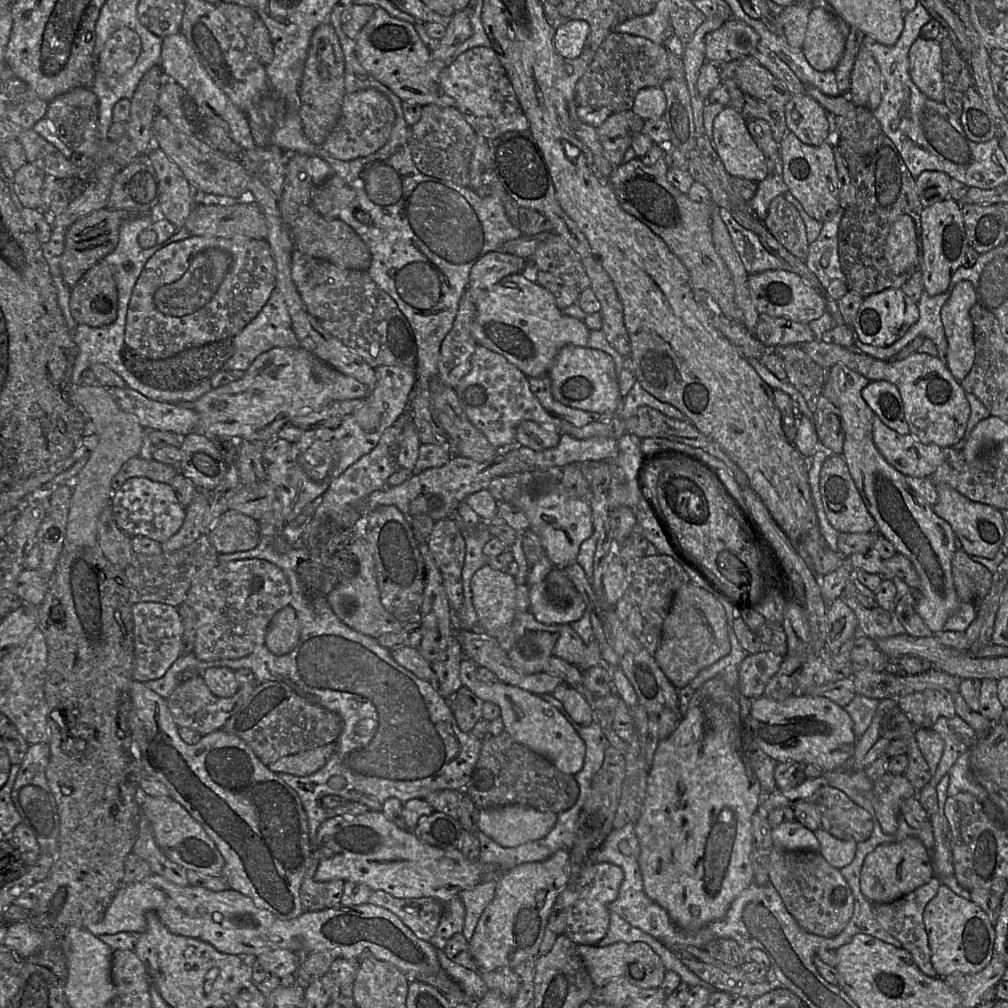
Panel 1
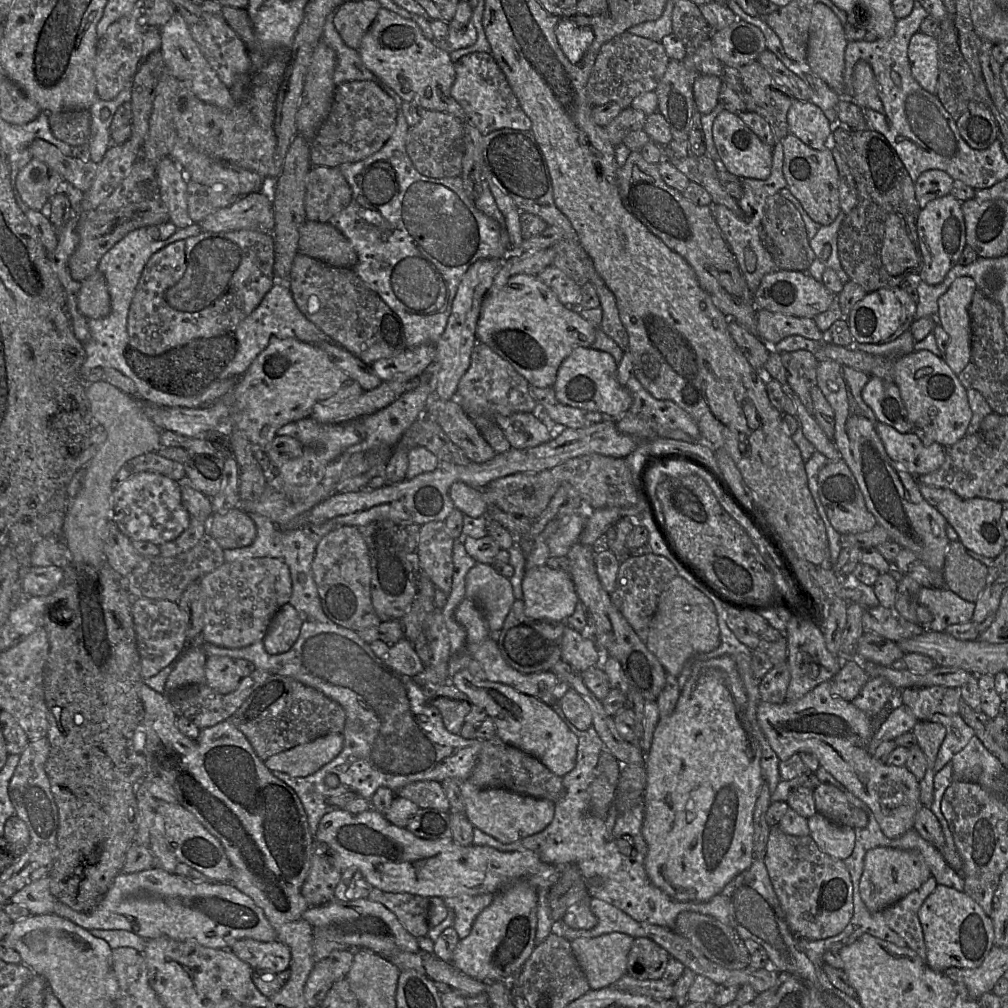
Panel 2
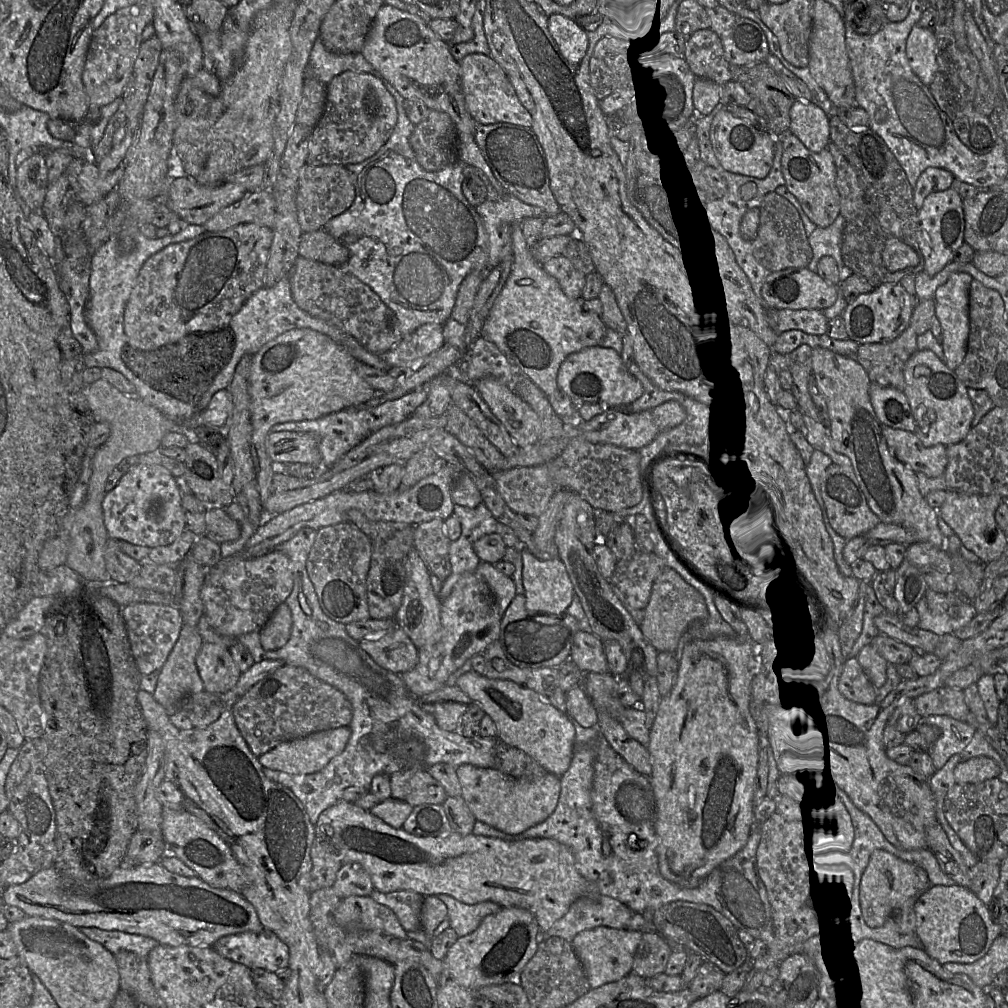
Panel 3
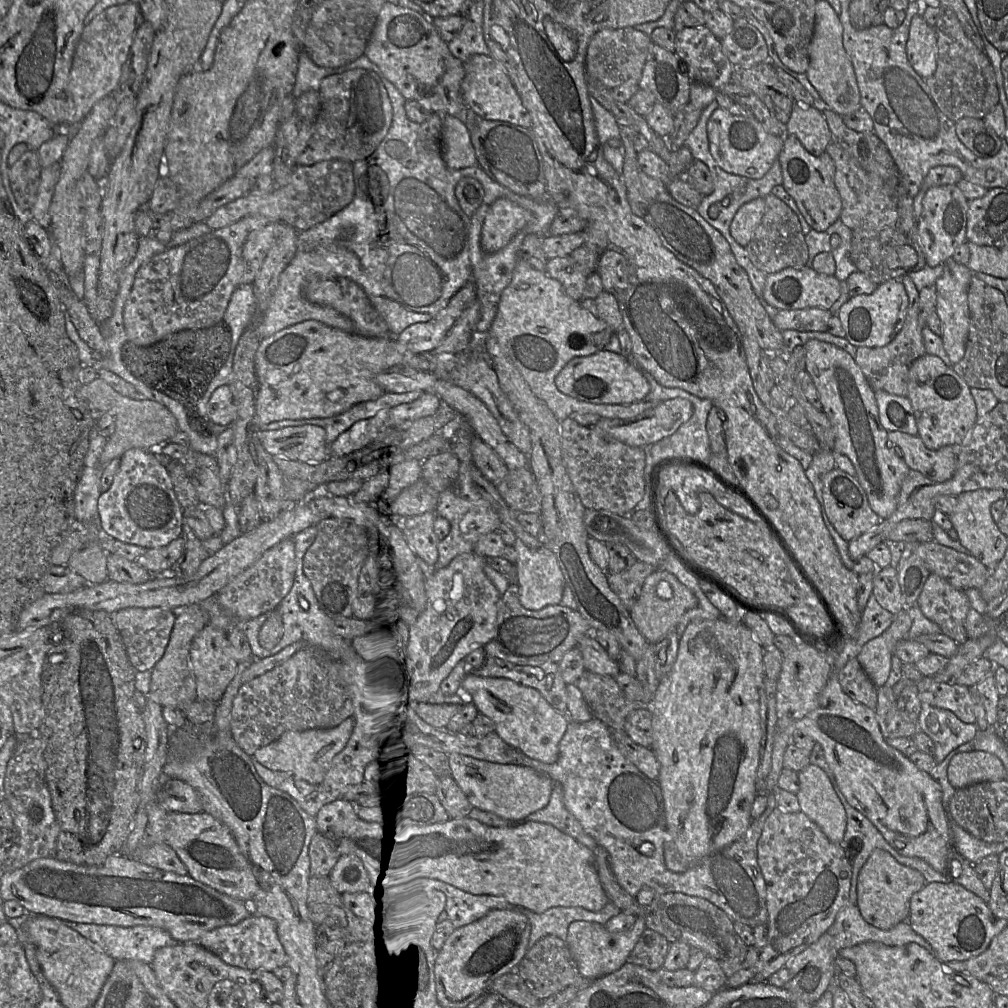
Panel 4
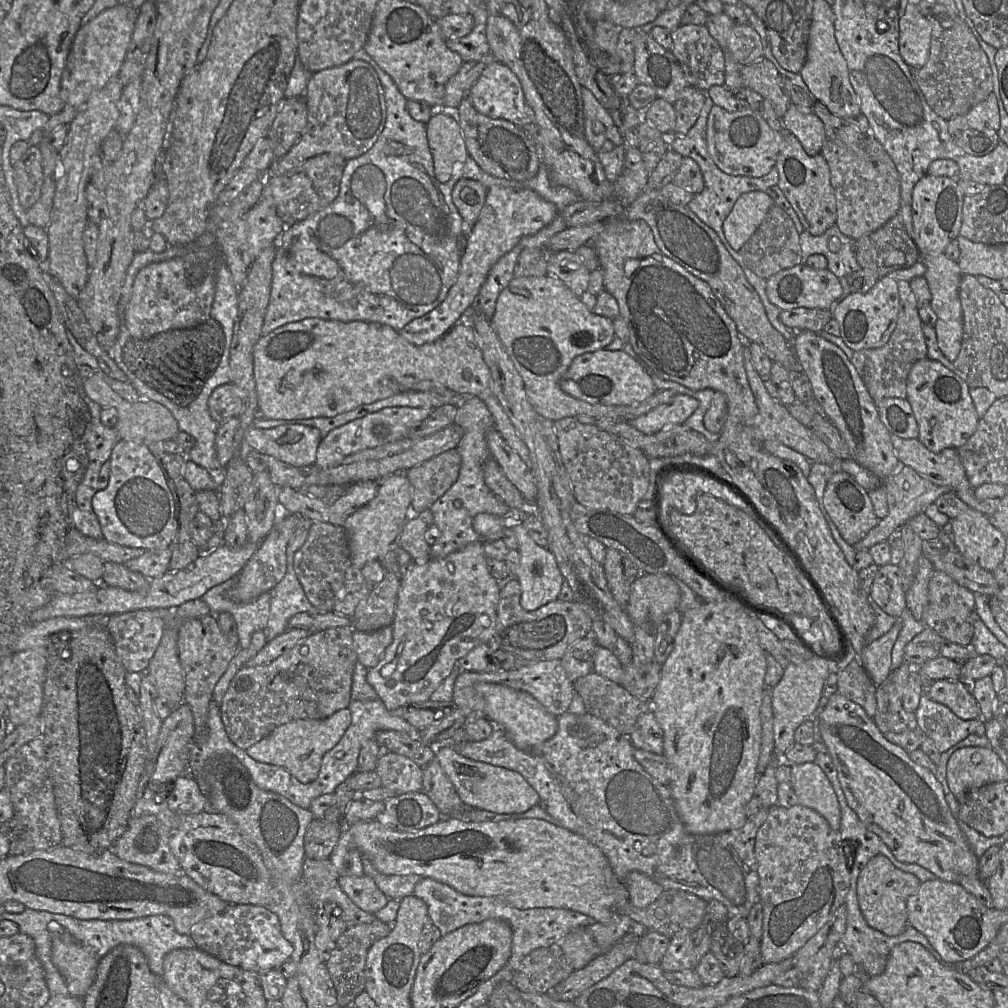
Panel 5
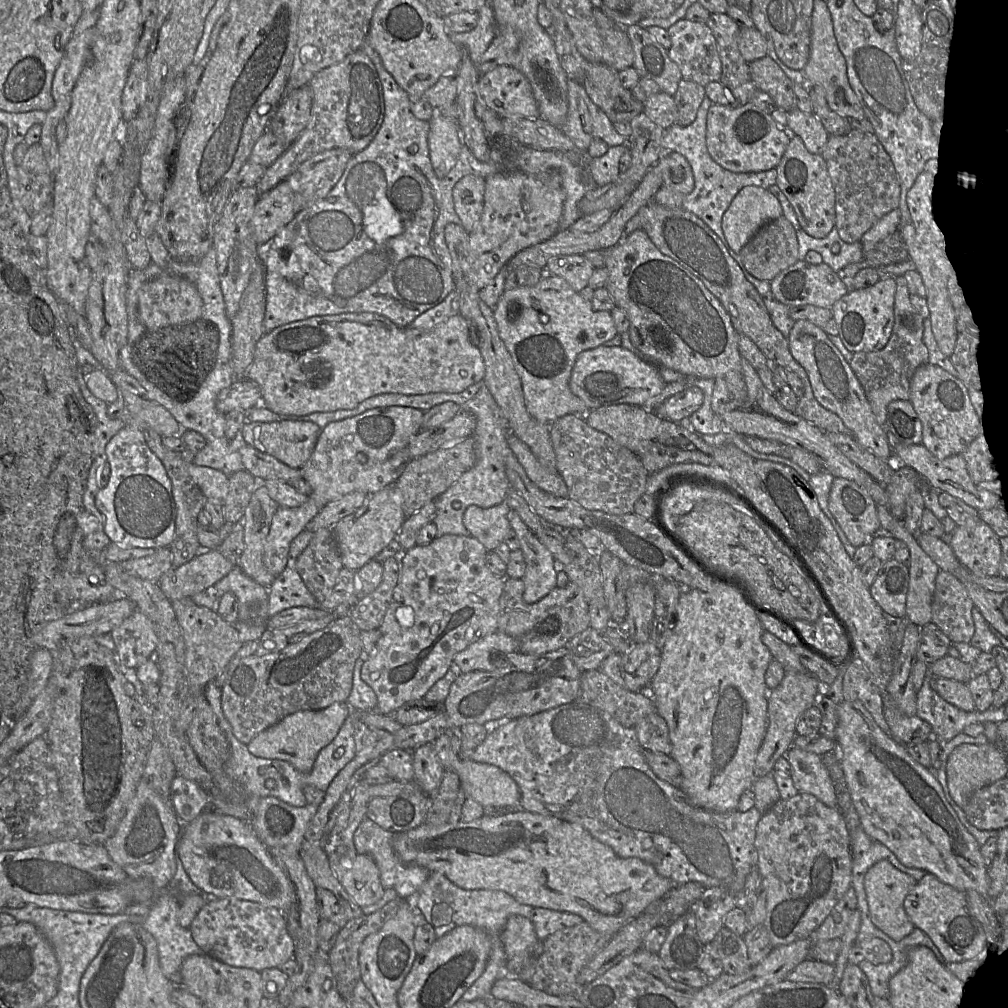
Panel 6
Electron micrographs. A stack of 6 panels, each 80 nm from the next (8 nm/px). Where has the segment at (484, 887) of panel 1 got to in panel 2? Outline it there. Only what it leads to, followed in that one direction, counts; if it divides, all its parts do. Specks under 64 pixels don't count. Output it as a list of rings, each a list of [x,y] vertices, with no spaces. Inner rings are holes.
[[[484,893],[479,895],[462,895],[457,897],[442,898],[447,908],[454,911],[455,919],[453,928],[460,939],[469,935],[476,917],[490,905],[494,894]]]

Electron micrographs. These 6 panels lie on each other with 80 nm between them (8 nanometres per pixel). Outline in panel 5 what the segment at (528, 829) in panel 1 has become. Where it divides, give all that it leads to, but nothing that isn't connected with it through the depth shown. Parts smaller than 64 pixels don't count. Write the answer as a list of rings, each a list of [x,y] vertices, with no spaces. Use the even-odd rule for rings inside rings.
[[[450,745],[437,747],[436,759],[468,808],[496,814],[519,814],[540,803],[536,790],[516,771],[466,758]]]

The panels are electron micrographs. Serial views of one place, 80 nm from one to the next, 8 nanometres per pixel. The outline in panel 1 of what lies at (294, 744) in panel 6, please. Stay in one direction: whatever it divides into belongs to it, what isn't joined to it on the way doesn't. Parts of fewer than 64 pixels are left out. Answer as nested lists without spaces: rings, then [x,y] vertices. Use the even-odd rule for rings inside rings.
[[[335,742],[328,743],[298,754],[284,756],[267,767],[276,774],[288,773],[295,776],[308,776],[320,769],[333,755],[335,749]]]

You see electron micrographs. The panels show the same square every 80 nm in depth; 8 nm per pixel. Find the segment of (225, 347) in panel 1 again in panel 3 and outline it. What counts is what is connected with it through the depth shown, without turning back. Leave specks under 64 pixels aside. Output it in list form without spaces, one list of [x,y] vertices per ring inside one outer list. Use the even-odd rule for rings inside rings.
[[[229,326],[214,332],[187,334],[174,343],[151,351],[135,349],[127,344],[122,350],[122,359],[150,387],[180,401],[197,405],[197,412],[200,412],[208,407],[213,396],[206,392],[230,361],[234,349],[235,334]]]

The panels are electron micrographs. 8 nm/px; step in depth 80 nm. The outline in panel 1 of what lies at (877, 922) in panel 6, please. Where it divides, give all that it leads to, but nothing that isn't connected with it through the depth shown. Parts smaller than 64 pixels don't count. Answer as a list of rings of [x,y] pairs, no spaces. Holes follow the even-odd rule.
[[[907,837],[881,844],[865,857],[860,874],[861,890],[873,904],[890,903],[926,885],[934,874],[933,860],[924,844],[915,837]]]

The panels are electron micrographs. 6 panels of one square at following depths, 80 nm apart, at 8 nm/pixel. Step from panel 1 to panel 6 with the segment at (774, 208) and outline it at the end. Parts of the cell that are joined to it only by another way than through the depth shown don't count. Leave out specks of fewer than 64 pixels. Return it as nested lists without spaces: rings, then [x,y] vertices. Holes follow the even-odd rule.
[[[784,217],[762,225],[739,253],[754,278],[771,282],[798,259],[798,241],[792,224]]]

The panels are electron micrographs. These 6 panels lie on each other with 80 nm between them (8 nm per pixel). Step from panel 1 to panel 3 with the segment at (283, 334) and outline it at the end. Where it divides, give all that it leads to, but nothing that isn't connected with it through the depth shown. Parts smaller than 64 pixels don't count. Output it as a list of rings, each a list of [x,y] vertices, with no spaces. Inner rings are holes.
[[[289,276],[281,279],[273,287],[263,287],[256,291],[245,302],[239,312],[232,317],[230,327],[235,334],[235,349],[228,364],[216,376],[206,392],[209,396],[214,396],[215,393],[222,389],[228,389],[236,367],[244,355],[255,355],[266,343],[292,329],[306,328],[325,334],[344,347],[356,360],[383,371],[388,372],[390,369],[382,355],[376,355],[367,351],[351,335],[299,308],[292,296]]]

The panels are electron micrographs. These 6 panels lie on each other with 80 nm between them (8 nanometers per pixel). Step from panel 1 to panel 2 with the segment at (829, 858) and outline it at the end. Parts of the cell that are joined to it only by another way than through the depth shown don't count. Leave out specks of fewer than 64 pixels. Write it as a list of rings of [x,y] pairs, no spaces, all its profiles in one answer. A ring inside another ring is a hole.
[[[818,812],[807,822],[810,836],[822,852],[842,861],[852,855],[856,844],[854,828],[836,824]]]

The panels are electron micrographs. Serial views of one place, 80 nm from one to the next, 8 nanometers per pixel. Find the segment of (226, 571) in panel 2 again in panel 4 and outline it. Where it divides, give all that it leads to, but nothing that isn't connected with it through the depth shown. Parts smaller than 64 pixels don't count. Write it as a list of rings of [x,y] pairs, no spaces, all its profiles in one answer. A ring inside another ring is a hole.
[[[292,538],[266,550],[253,564],[233,577],[216,595],[218,604],[237,620],[247,621],[277,609],[294,583],[296,570]]]

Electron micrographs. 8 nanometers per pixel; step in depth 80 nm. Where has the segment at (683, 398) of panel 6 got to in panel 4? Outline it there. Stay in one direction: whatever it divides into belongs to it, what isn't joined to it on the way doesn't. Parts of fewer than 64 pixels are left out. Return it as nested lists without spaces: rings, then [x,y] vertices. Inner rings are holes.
[[[683,398],[668,399],[629,419],[600,418],[594,428],[631,446],[644,448],[674,434],[693,415],[692,403]]]

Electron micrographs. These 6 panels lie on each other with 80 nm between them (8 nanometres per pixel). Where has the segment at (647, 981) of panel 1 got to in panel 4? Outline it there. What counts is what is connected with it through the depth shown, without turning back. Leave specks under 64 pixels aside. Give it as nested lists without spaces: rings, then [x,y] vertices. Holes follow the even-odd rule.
[[[644,930],[630,952],[627,962],[658,971],[669,947],[668,941],[660,934]]]

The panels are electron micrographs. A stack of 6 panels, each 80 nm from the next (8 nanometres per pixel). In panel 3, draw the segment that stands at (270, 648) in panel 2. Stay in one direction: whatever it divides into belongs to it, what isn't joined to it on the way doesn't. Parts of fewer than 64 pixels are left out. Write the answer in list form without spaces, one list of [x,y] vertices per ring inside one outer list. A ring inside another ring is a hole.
[[[285,603],[276,608],[267,623],[259,631],[260,643],[264,650],[282,648],[288,642],[292,629],[292,613]]]

